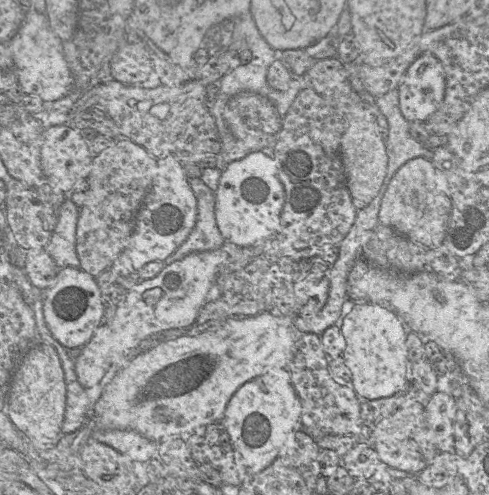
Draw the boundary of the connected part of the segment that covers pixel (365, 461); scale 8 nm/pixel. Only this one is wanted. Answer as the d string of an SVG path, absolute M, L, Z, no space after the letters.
M355 444L341 459L342 465L354 479L370 479L381 461L371 444Z

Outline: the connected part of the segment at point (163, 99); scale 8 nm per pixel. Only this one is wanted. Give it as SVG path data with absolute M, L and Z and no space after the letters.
M110 79L83 92L69 113L69 121L91 106L100 105L107 110L110 119L115 121L122 138L127 138L142 146L154 158L174 155L183 165L196 164L201 169L212 167L223 171L227 164L224 164L220 159L221 142L211 109L206 105L206 89L209 84L211 83L191 80L182 85L160 85L148 89L138 85L126 85L115 79Z

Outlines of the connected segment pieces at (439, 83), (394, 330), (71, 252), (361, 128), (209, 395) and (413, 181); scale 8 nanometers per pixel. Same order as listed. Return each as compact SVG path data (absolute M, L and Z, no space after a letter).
M430 52L421 54L407 69L397 91L402 115L408 122L425 122L444 99L445 72Z
M355 303L340 330L345 340L343 359L351 372L353 390L359 399L390 397L403 387L409 366L407 334L392 309L372 303Z
M67 197L63 202L54 232L45 246L58 268L78 267L79 258L76 252L76 227L80 208Z
M361 99L351 109L350 124L342 136L340 156L346 175L346 182L357 210L366 207L379 193L387 174L388 156L385 140L379 130L377 118L368 110Z
M269 311L253 316L231 317L215 325L193 325L186 329L185 336L163 342L156 347L141 353L125 366L114 379L103 389L99 399L92 405L92 416L100 429L132 429L154 442L173 437L186 437L192 433L201 433L210 423L220 423L227 404L233 394L246 382L261 376L268 369L288 369L294 356L296 340L299 334L293 328L292 319L286 319Z
M415 157L402 165L390 180L381 202L379 221L423 247L436 248L445 240L451 210L452 199L444 173L429 159Z

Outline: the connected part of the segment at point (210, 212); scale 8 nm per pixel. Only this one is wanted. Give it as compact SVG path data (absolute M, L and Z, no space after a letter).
M189 178L189 185L197 200L196 224L187 239L165 259L165 266L188 254L221 248L226 240L215 218L215 192L201 178Z

